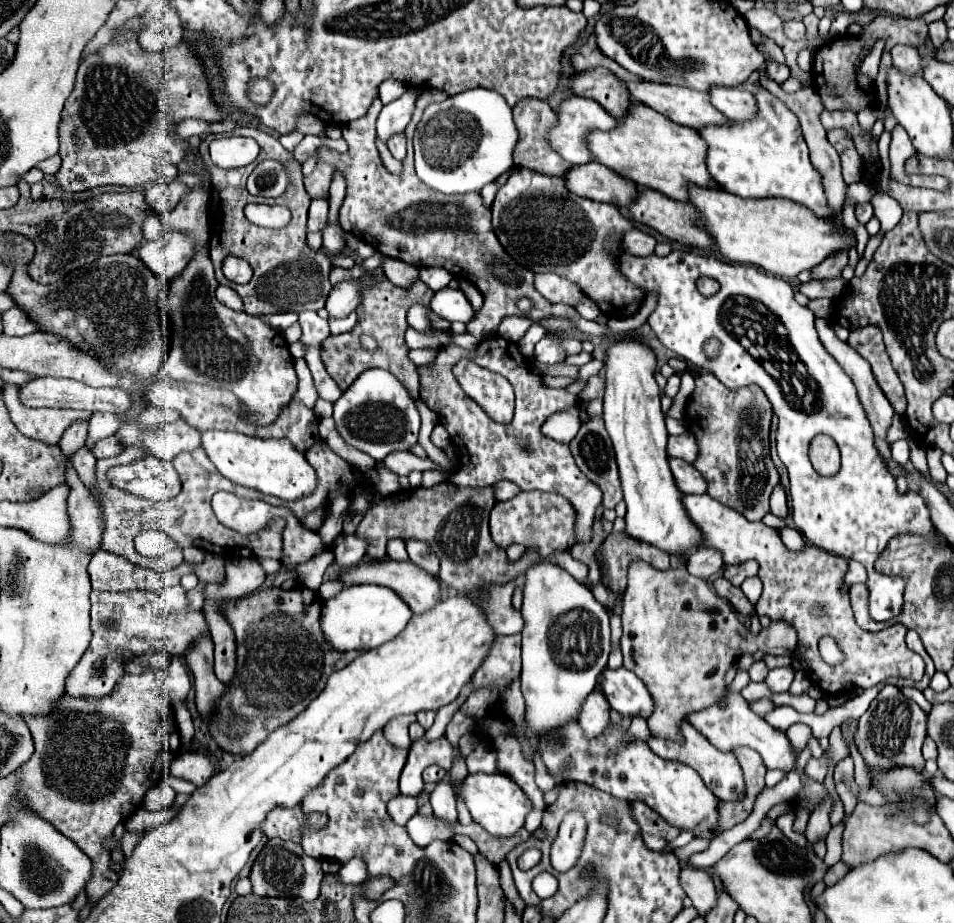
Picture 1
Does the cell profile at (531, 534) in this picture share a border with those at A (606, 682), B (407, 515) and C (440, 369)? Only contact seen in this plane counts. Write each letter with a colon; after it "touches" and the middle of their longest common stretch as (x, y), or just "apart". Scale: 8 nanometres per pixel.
A: apart
B: touches (489, 530)
C: touches (567, 499)

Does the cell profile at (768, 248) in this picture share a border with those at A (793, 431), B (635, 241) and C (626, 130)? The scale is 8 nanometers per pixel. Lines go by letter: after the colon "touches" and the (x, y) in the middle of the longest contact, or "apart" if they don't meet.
A: touches (760, 269)
B: apart
C: touches (696, 184)

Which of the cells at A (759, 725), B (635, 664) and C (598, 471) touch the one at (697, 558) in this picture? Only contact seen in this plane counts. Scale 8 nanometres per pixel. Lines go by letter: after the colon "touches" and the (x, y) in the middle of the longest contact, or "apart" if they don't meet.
A: apart
B: touches (695, 576)
C: apart

